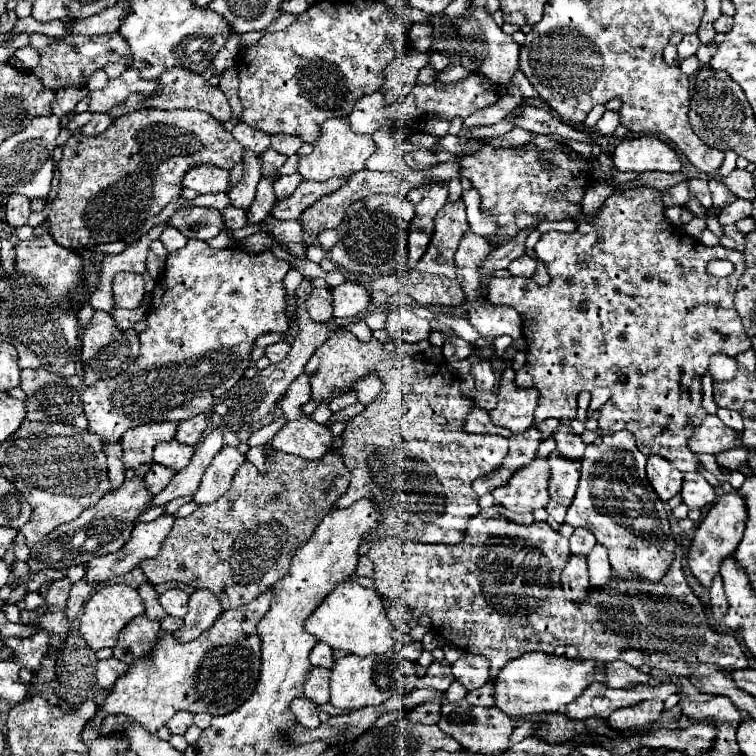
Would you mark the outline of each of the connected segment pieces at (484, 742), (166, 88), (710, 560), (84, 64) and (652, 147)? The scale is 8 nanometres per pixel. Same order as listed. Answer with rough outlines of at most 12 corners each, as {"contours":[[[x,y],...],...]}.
{"contours":[[[468,700],[442,706],[438,728],[470,752],[500,754],[516,722]],[[186,68],[164,70],[152,96],[132,94],[108,112],[140,108],[208,112],[220,124],[232,108],[218,86]],[[738,490],[722,494],[696,528],[688,568],[704,588],[742,540]],[[118,32],[52,42],[30,34],[40,52],[32,72],[54,92],[84,86],[110,62],[130,66]],[[656,136],[622,140],[620,172],[678,172],[680,158]]]}

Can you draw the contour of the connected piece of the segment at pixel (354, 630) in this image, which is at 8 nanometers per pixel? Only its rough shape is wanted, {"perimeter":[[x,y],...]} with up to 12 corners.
{"perimeter":[[340,582],[304,622],[334,650],[396,644],[380,594]]}

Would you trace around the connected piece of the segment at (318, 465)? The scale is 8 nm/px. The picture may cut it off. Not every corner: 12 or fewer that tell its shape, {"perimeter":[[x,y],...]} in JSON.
{"perimeter":[[272,450],[176,518],[150,584],[222,612],[288,574],[350,472]]}

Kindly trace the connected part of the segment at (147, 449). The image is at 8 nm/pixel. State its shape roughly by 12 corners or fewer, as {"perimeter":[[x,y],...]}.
{"perimeter":[[152,422],[122,436],[126,470],[152,462],[162,440],[174,440],[176,422]]}

